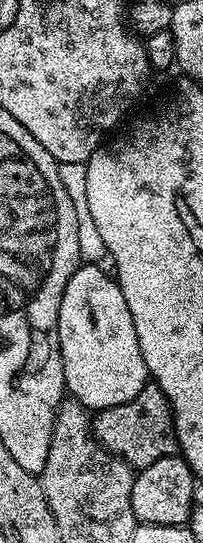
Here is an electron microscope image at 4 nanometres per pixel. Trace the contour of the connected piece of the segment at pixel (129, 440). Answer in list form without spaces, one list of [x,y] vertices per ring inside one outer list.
[[[146,384],[127,404],[115,404],[115,408],[98,410],[92,415],[93,436],[104,450],[123,459],[134,471],[155,464],[160,458],[171,458],[178,453],[177,433],[173,423],[173,410],[167,396],[155,384]]]

